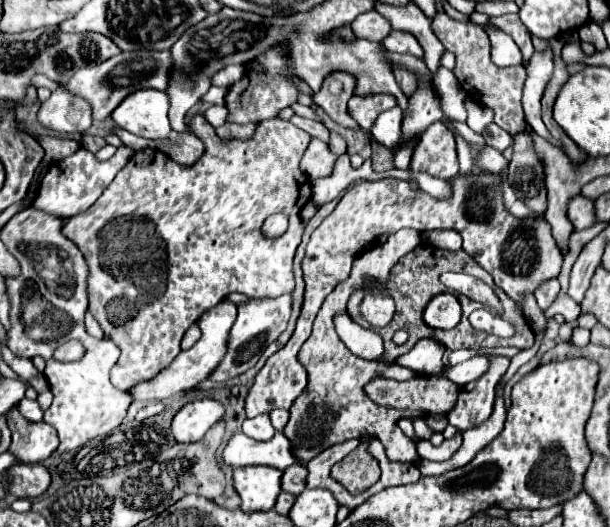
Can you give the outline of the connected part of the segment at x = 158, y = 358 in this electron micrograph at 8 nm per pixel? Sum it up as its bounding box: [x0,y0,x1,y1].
[62,113,312,391]

